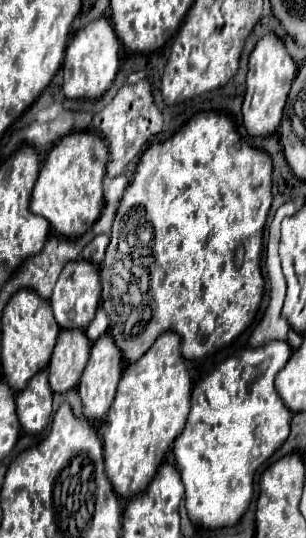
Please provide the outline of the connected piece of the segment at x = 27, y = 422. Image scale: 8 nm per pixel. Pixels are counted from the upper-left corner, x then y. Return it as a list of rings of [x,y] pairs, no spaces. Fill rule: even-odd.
[[[40,370],[30,384],[16,394],[18,418],[22,422],[22,432],[42,434],[50,422],[52,414],[52,390],[48,384],[46,370]]]

